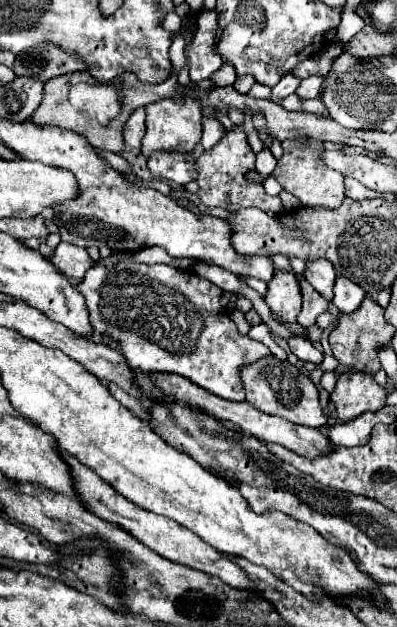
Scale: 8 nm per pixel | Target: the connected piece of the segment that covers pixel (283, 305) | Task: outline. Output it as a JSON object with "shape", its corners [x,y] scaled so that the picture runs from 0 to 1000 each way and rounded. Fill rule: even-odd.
{"shape":[[[695,432],[690,448],[675,451],[670,483],[690,502],[715,515],[746,515],[761,493],[761,464],[741,435]]]}

